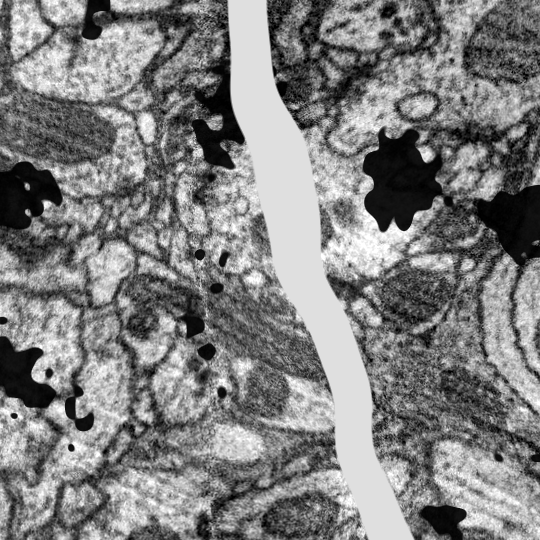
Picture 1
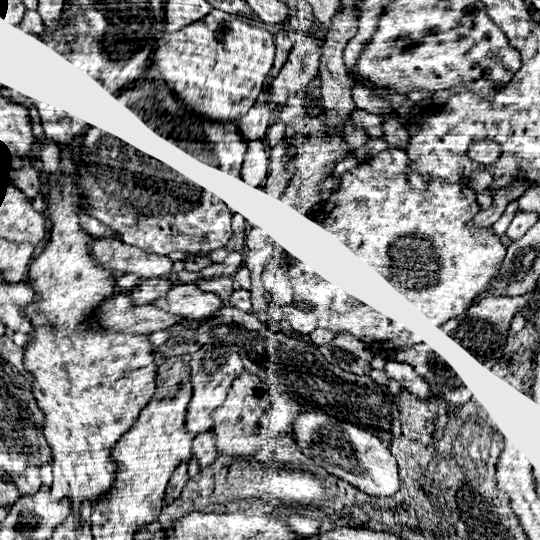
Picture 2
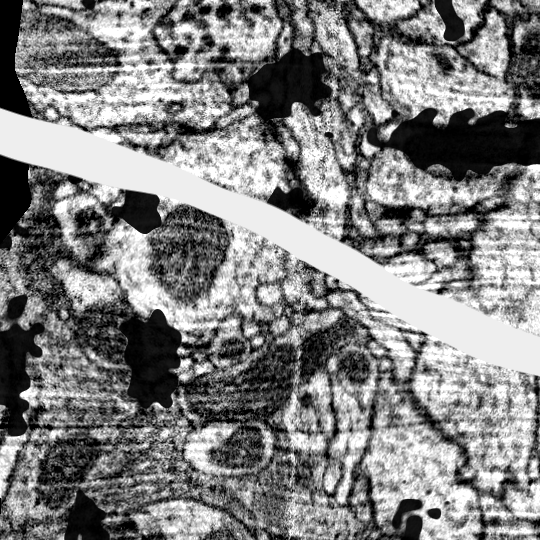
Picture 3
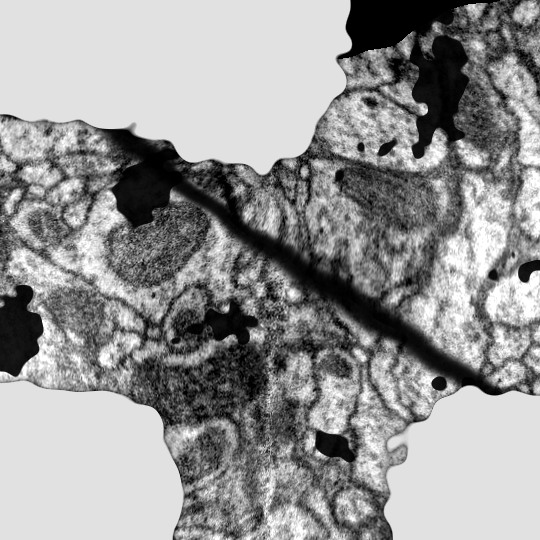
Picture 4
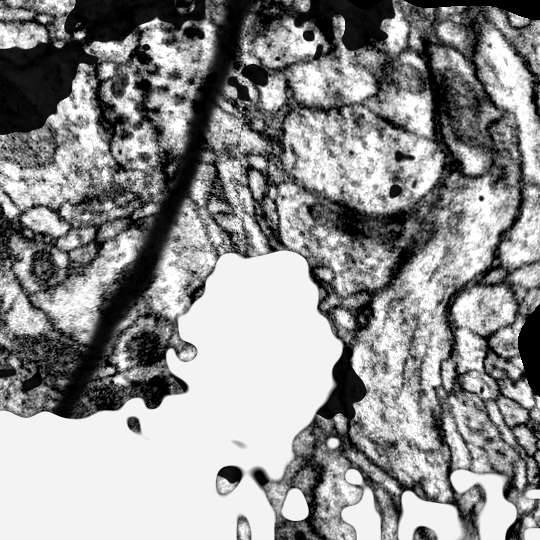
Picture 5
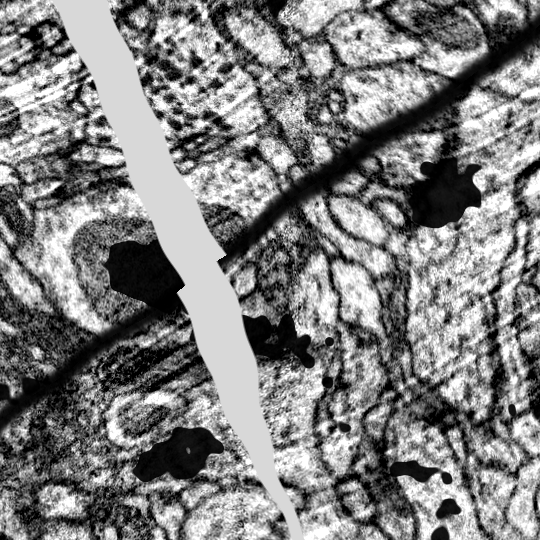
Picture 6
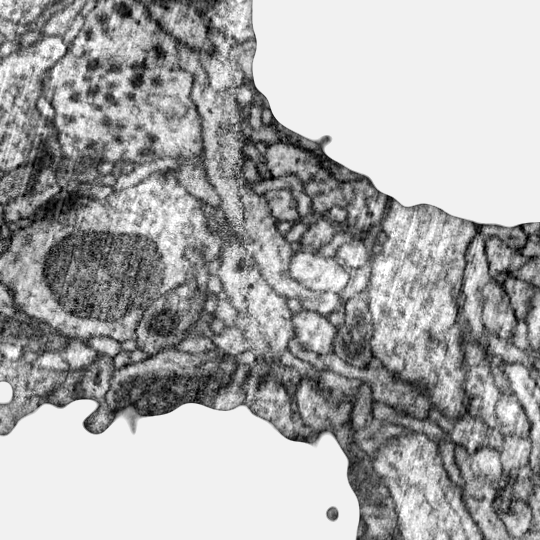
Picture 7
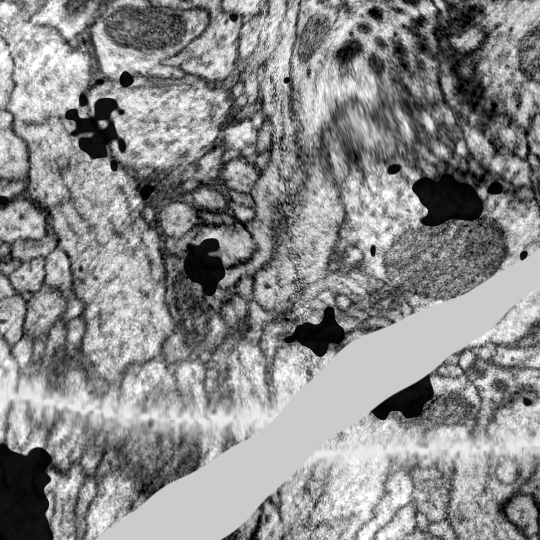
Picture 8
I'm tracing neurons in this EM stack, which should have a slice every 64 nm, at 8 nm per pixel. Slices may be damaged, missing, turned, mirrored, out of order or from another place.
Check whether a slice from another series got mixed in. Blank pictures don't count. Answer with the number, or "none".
none

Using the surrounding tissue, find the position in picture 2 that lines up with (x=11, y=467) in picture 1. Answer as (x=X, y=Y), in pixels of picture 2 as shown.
(x=98, y=511)

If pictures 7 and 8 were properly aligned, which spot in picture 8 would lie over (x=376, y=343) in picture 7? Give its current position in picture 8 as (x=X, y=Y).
(x=169, y=326)

